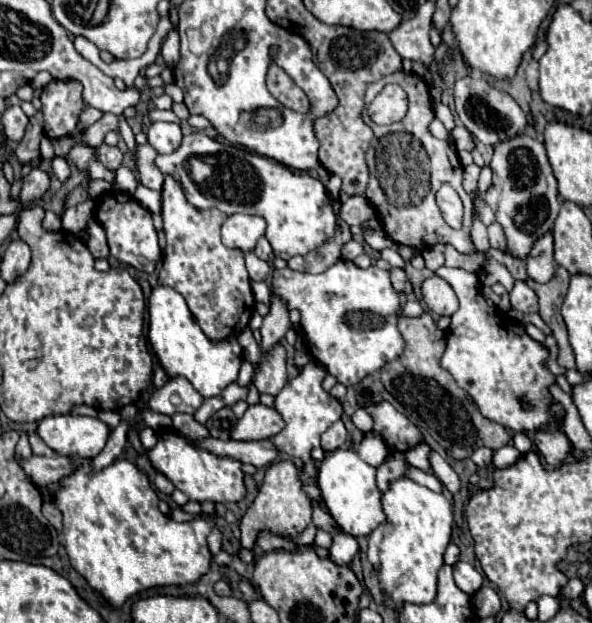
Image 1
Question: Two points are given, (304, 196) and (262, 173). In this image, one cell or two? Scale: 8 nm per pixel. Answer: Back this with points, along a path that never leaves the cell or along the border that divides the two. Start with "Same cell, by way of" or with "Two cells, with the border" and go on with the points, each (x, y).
Same cell, by way of (280, 192)

